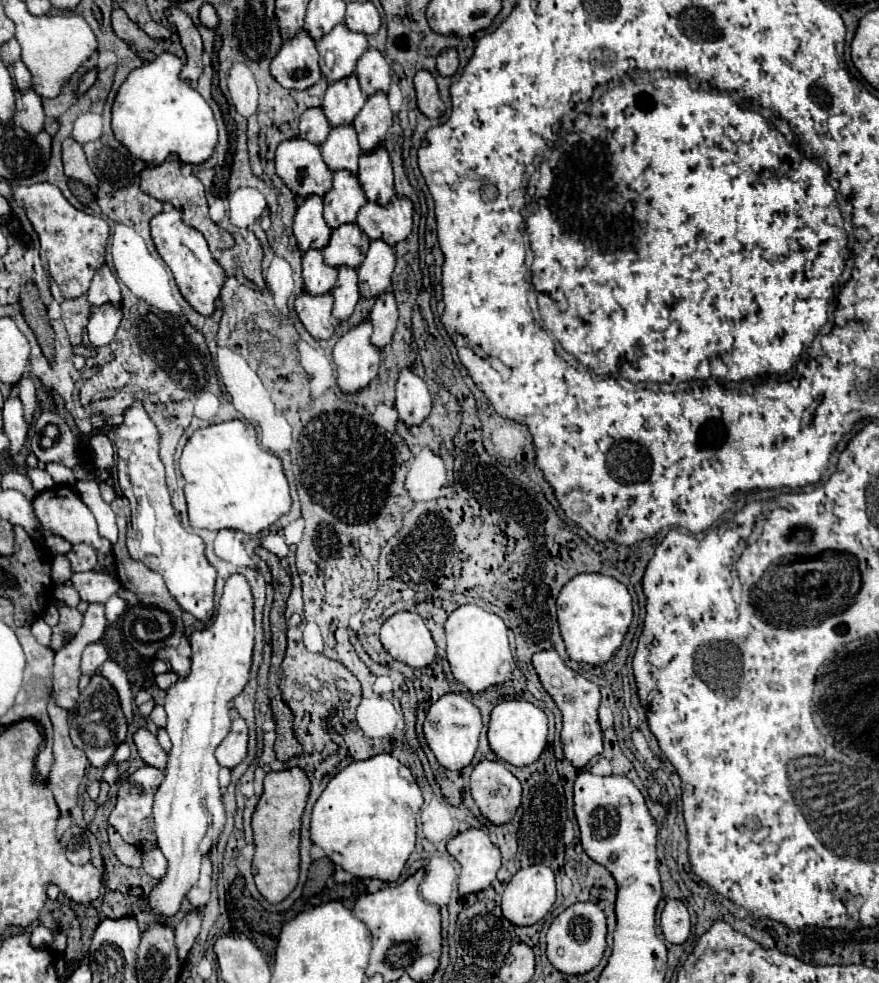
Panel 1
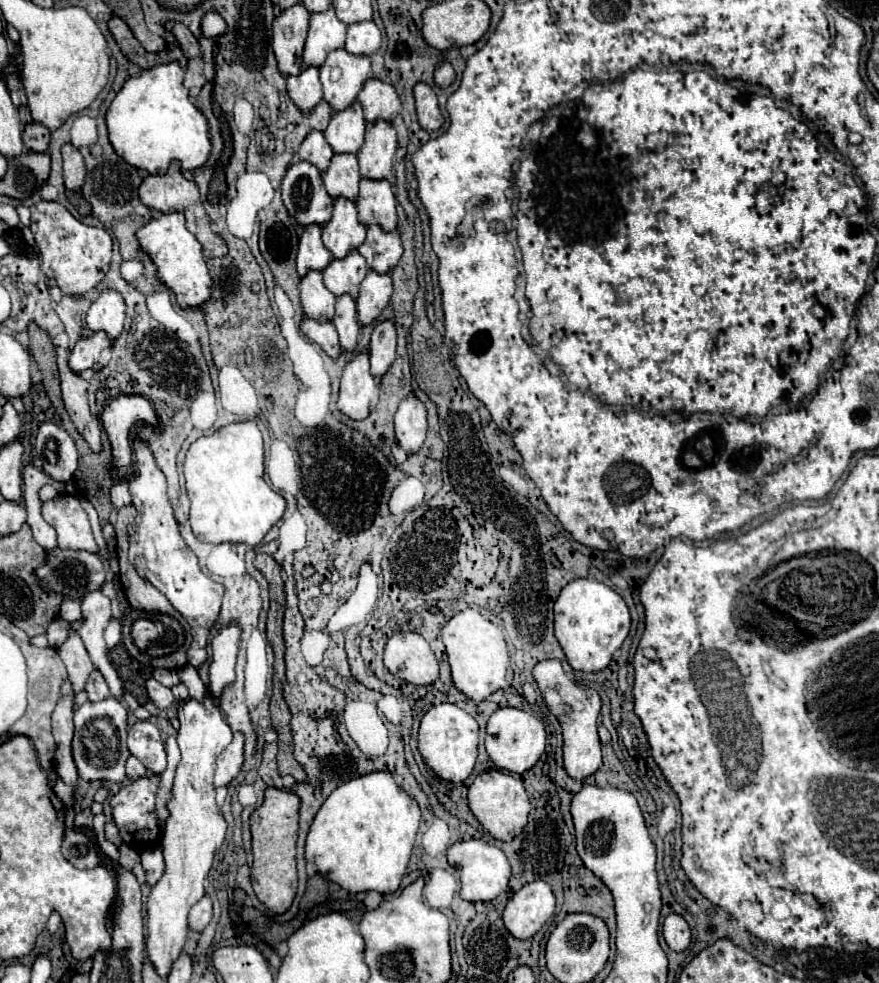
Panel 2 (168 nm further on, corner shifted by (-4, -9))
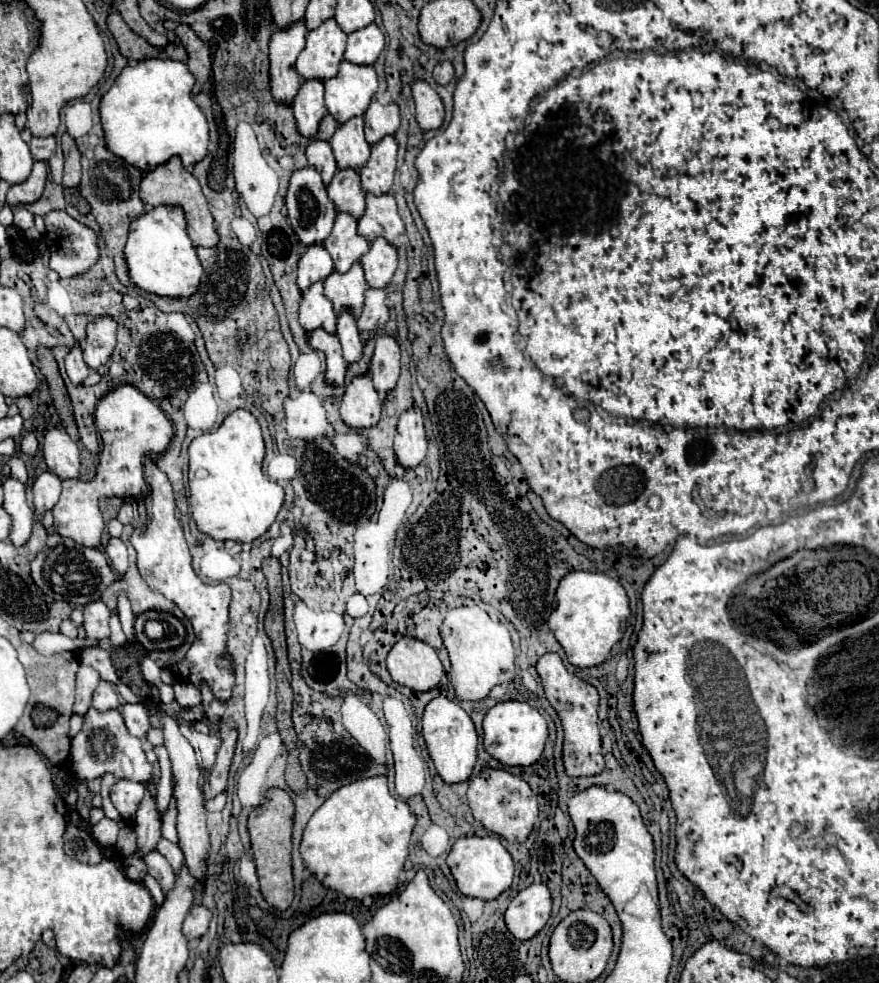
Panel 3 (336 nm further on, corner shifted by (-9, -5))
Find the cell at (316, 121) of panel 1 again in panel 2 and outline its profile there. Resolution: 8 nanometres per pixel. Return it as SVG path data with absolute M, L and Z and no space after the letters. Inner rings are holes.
M311 131L311 133L307 135L307 139L301 143L297 155L299 155L301 161L313 163L313 165L323 173L323 171L329 167L329 161L331 161L331 157L333 157L333 151L331 151L329 143L325 141L323 133Z

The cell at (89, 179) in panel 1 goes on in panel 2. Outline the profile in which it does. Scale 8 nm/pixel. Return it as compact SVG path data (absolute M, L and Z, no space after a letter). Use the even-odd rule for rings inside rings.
M65 143L61 147L61 155L63 155L65 187L79 191L83 187L83 179L85 179L85 161L83 161L79 149L73 147L71 143Z

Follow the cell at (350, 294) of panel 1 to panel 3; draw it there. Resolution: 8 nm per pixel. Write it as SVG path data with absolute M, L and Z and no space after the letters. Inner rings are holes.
M342 311L338 315L338 331L336 331L342 349L344 349L344 359L348 363L354 363L362 357L362 339L356 327L356 319L350 311Z

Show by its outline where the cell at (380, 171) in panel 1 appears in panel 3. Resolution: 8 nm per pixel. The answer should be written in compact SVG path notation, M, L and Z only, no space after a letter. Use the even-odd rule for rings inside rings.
M366 193L366 211L358 221L358 233L368 241L374 241L374 237L386 237L390 243L404 233L404 223L398 215L392 193Z

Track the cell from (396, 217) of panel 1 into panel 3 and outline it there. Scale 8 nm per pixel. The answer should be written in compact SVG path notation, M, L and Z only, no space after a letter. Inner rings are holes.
M384 237L370 243L370 251L360 259L368 287L386 287L398 267L398 249Z

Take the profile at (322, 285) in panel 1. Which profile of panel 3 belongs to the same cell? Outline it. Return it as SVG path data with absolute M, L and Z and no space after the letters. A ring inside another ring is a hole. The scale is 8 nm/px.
M322 281L312 283L304 293L302 293L302 303L300 303L300 321L306 331L322 327L328 333L336 331L336 311L332 307L332 301L324 295L324 285Z

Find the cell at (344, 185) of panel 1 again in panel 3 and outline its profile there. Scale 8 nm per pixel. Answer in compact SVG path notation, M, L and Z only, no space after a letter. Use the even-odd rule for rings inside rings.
M340 211L330 237L324 241L326 251L334 259L334 269L340 273L346 273L352 263L360 261L360 257L370 249L370 241L358 233L356 225L358 221L350 213Z

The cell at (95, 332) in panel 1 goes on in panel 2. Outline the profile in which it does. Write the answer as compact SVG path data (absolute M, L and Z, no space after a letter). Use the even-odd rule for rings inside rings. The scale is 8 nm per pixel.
M103 331L95 333L91 337L79 339L69 353L69 369L73 373L81 373L85 369L91 369L99 361L101 351L109 349L109 347L111 347L111 341L107 339L107 335Z

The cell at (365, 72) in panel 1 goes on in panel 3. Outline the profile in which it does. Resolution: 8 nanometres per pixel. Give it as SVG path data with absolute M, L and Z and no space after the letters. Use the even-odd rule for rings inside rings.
M376 97L368 105L364 113L364 131L366 131L366 141L370 145L378 143L386 133L394 135L398 125L400 125L400 109L396 103L386 103L382 105Z

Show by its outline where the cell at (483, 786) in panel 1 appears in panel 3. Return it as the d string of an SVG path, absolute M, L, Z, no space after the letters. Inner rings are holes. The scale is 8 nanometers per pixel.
M484 769L478 777L474 777L468 787L468 803L476 821L510 843L526 841L538 817L538 799L530 785L504 769Z

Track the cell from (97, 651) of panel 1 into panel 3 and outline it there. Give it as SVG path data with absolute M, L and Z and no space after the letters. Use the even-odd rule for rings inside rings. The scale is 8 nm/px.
M108 681L98 683L98 687L94 691L94 697L92 697L92 707L96 707L98 711L120 707L120 697L118 697L112 683L108 683Z

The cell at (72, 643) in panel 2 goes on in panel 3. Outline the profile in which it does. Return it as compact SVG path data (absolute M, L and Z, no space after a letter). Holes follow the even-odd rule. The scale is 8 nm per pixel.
M80 663L78 673L76 673L76 703L74 703L74 713L86 713L92 701L94 685L98 685L100 675L94 667Z

